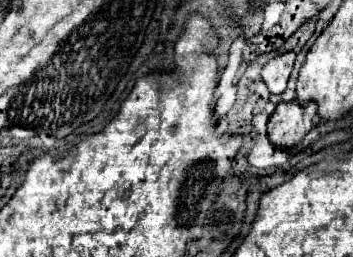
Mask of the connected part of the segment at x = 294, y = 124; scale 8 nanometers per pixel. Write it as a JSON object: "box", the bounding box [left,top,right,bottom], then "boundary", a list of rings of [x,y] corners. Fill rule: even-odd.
{"box":[268,102,314,150],"boundary":[[[282,102],[276,106],[274,114],[268,120],[268,140],[272,146],[290,150],[304,140],[304,136],[314,128],[314,116],[308,116],[306,120],[304,112],[306,108],[298,102]]]}

